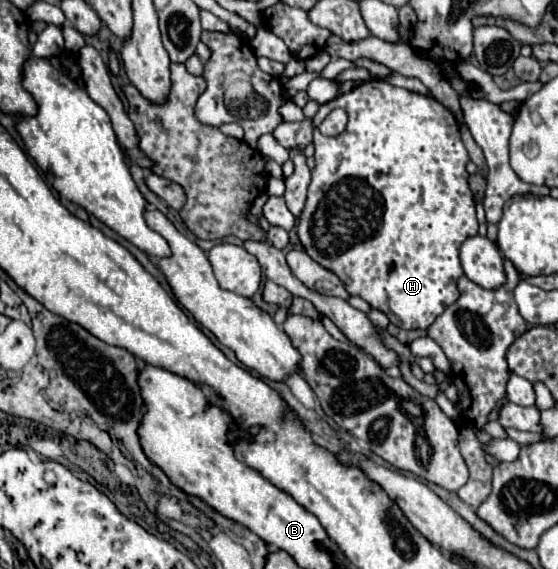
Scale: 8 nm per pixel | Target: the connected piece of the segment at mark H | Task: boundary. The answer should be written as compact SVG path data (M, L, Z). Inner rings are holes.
M366 80L356 84L350 92L336 96L334 100L330 100L328 104L322 104L320 110L316 112L316 116L312 118L312 122L316 124L314 128L314 148L316 148L316 166L312 170L312 182L308 188L308 200L306 200L306 208L302 212L302 216L298 218L298 236L302 246L306 248L308 256L314 258L320 266L332 270L344 284L344 288L348 290L348 294L360 296L364 298L372 308L382 310L392 324L406 328L406 330L416 330L416 328L428 328L450 304L454 304L458 300L458 288L456 288L456 280L464 274L462 266L460 266L460 246L466 238L476 236L478 234L478 220L476 220L476 204L474 204L474 196L472 190L468 186L468 172L466 172L466 164L470 162L470 156L464 148L464 142L460 138L460 126L456 116L446 110L436 98L432 96L422 96L416 92L410 92L406 88L398 88L392 86L384 80ZM334 108L344 108L350 114L350 120L346 124L346 130L336 136L336 138L328 138L322 136L318 130L316 122L322 122Z

